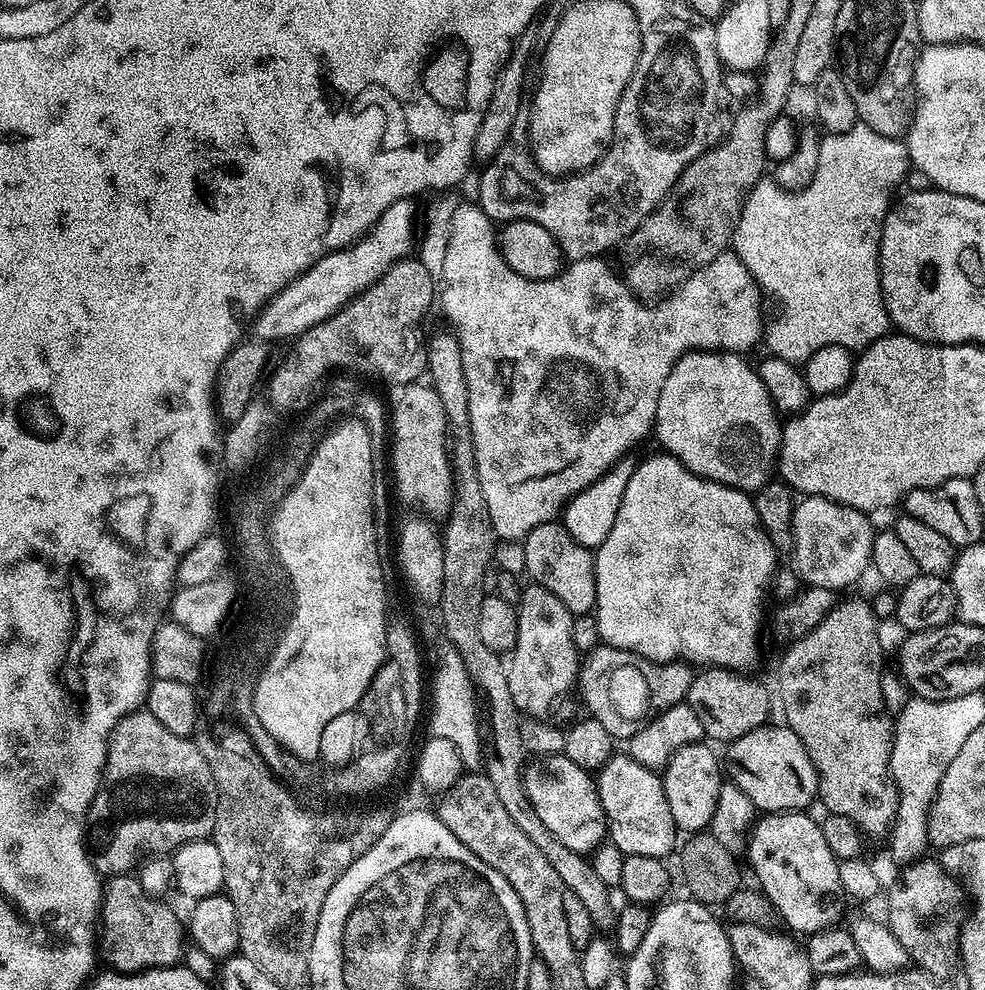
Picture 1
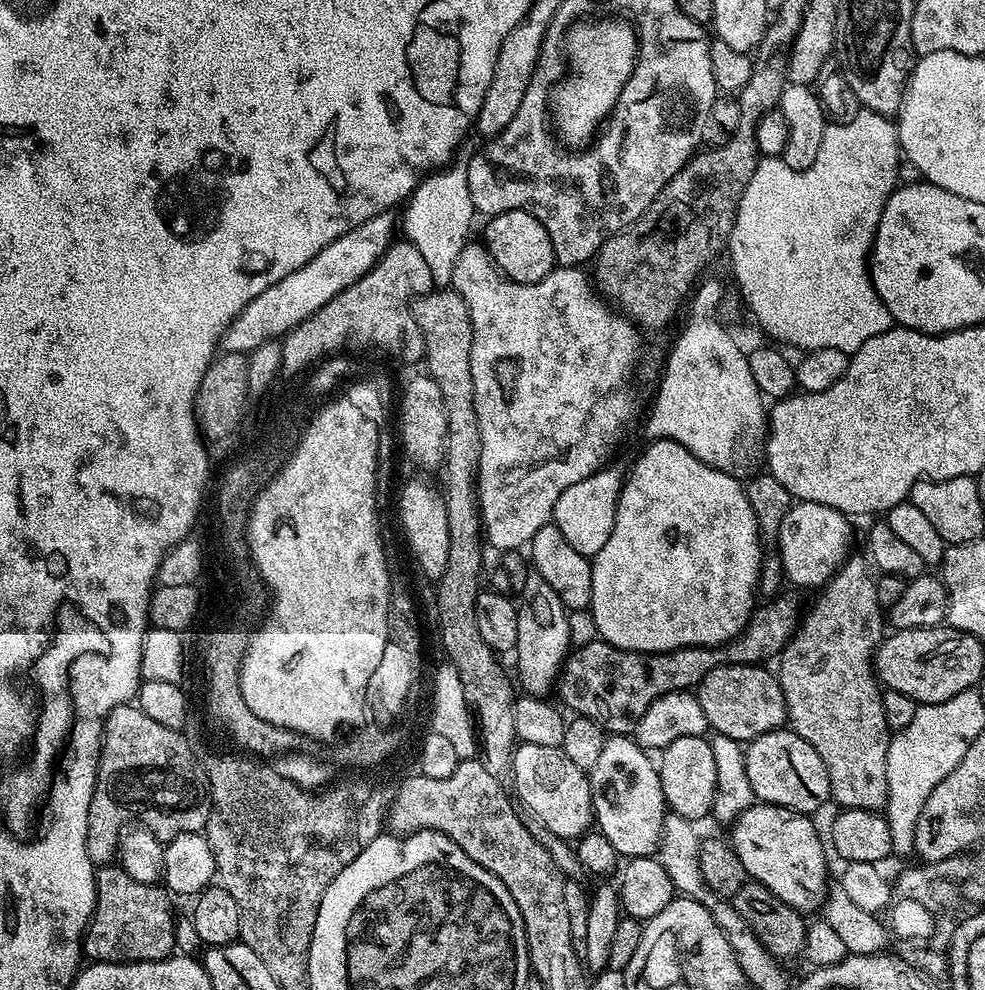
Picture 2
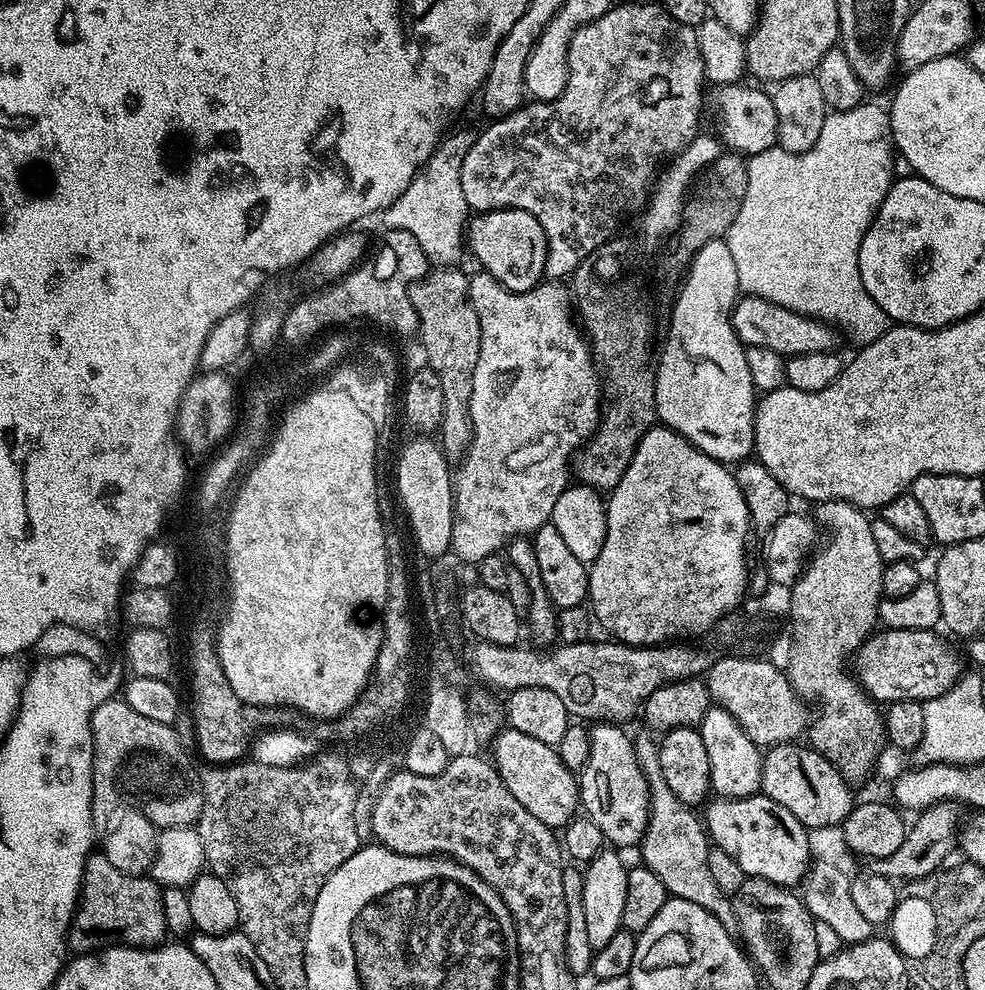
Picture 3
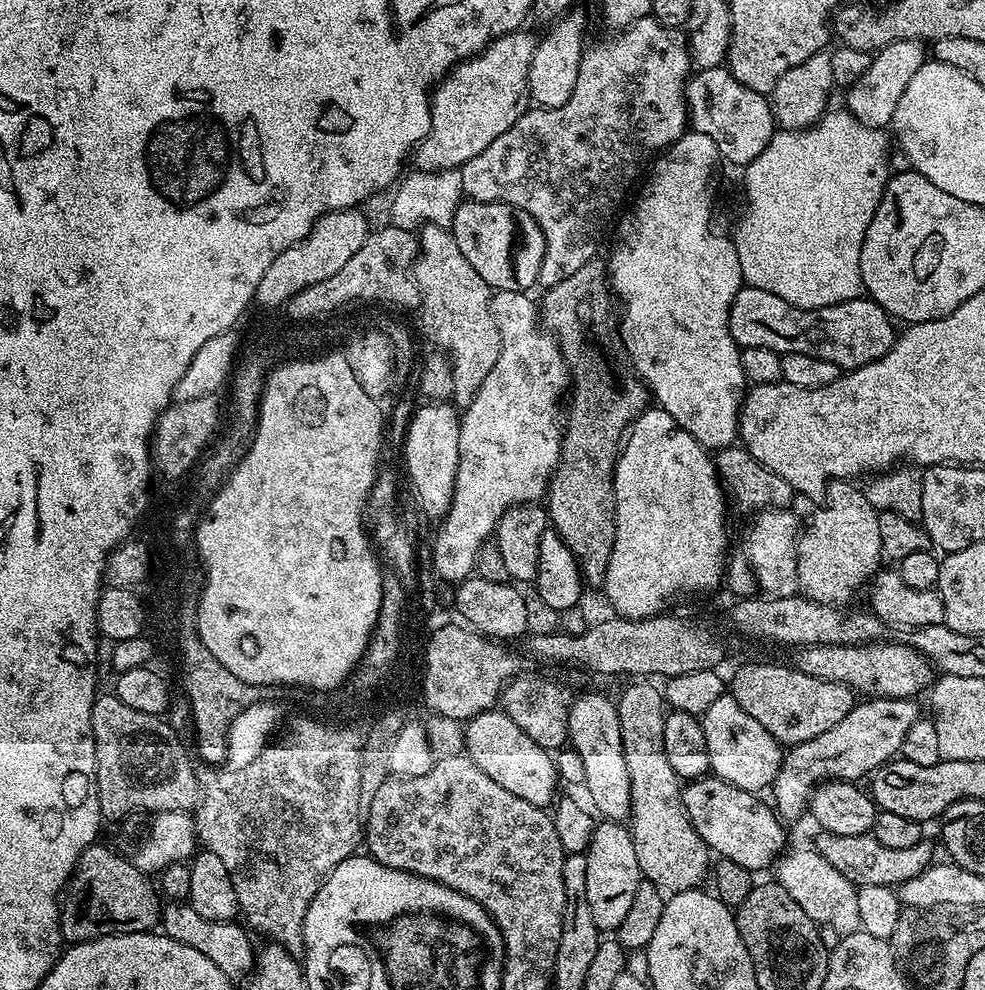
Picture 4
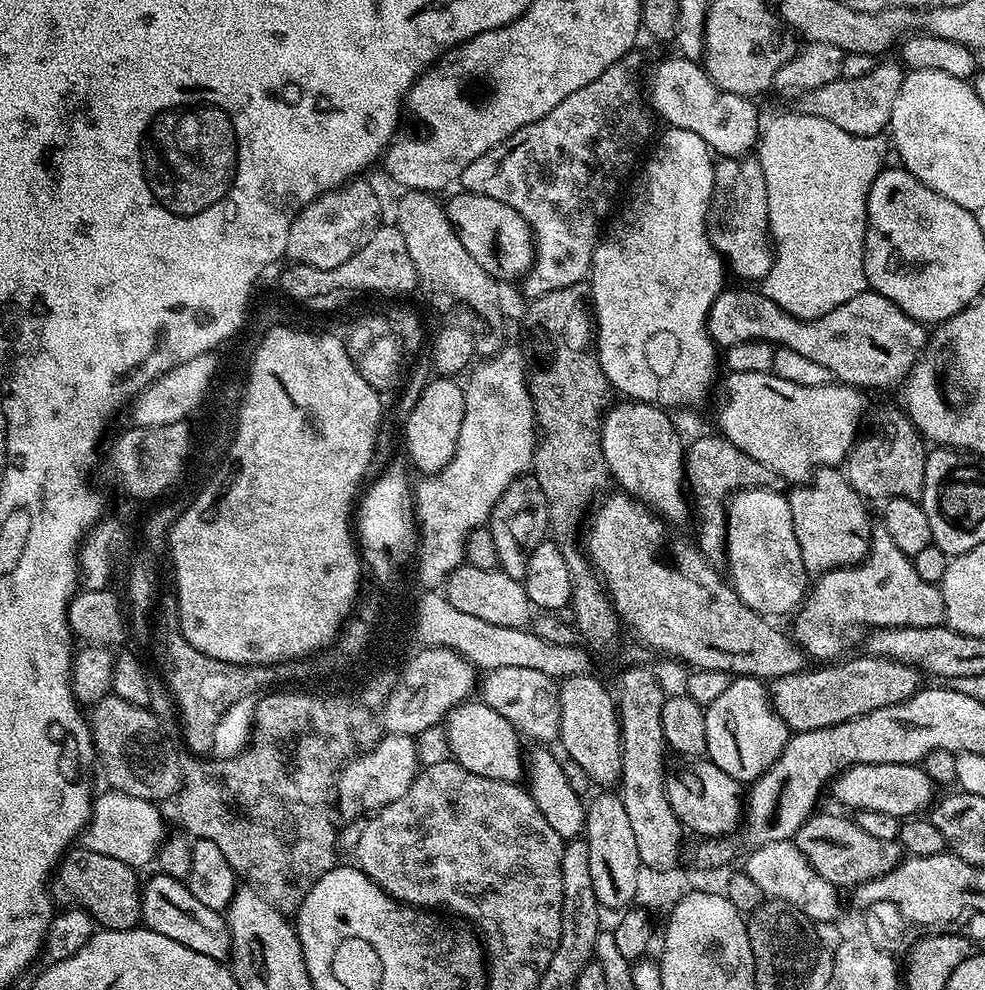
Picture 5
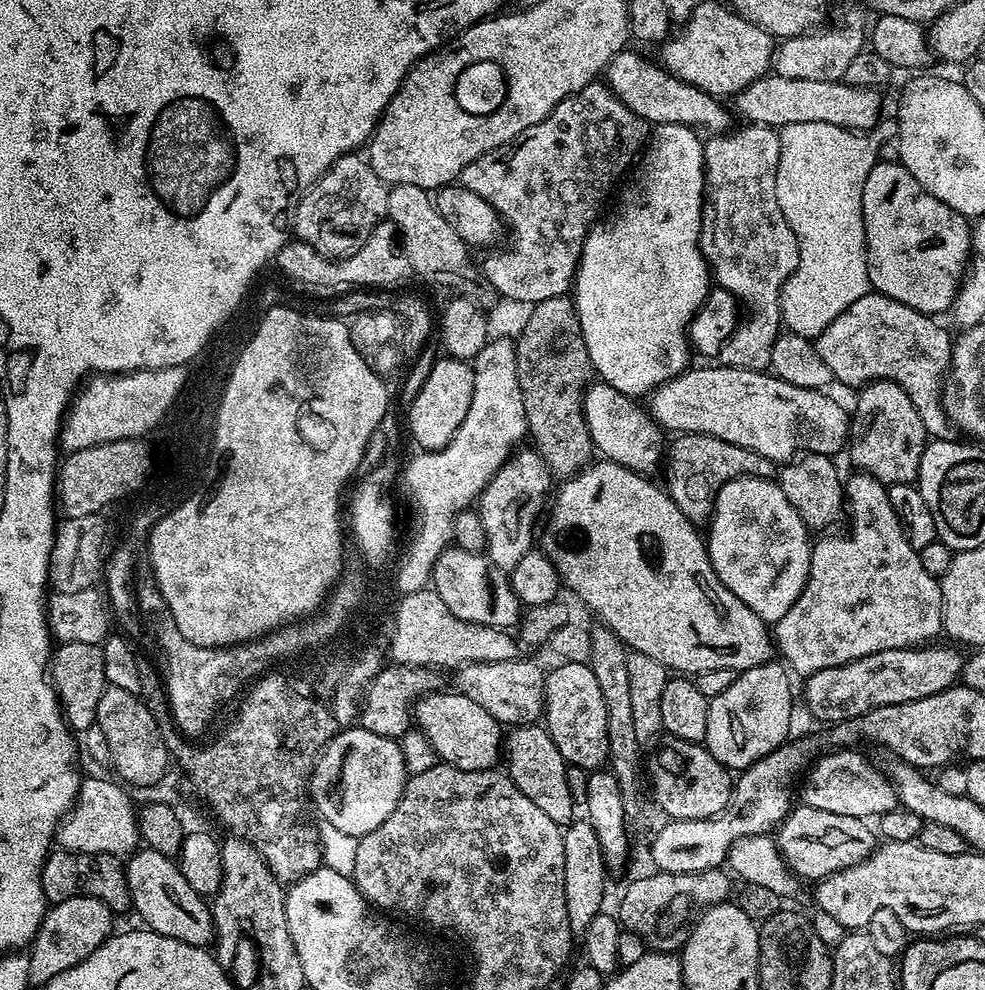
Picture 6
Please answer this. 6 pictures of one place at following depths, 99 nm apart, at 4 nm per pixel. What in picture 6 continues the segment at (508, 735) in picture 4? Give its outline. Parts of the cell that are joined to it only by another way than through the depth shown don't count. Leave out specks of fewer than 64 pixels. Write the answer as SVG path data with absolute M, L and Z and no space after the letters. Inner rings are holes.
M437 690L428 693L416 703L414 724L434 746L443 763L458 770L486 770L497 767L496 759L502 756L502 726L478 702L470 702L461 692ZM501 732L501 736L500 736Z

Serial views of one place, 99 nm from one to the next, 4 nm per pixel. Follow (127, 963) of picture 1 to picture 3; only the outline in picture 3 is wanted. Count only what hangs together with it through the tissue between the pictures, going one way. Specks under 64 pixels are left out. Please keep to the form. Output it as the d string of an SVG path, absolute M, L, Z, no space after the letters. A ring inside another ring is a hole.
M92 854L84 864L80 894L82 899L68 930L68 946L73 953L90 953L108 945L155 948L165 939L163 936L166 936L168 927L162 906L162 888L147 875L123 873L105 855Z

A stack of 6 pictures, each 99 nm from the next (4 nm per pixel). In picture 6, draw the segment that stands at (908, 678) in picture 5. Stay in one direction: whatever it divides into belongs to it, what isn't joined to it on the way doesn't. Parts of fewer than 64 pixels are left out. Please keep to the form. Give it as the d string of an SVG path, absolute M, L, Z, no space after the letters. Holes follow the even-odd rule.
M913 646L882 650L878 654L863 656L842 666L834 666L826 670L818 670L803 681L804 700L808 708L820 720L839 722L855 720L857 716L866 714L872 708L882 706L898 706L902 702L918 702L918 698L930 698L930 694L938 694L942 690L953 687L960 680L960 672L964 669L965 657L955 656L952 652L943 652L936 646Z

